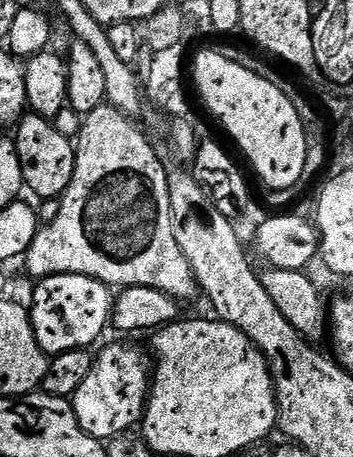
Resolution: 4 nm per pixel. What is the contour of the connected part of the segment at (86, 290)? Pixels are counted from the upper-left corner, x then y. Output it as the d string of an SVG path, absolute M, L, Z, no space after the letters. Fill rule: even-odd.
M57 275L42 278L35 289L35 298L29 302L31 323L36 333L37 343L48 355L73 351L74 349L87 349L91 344L109 329L111 311L113 308L113 293L108 286L101 284L89 276Z

